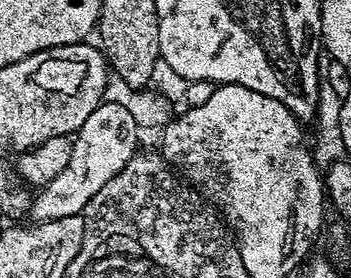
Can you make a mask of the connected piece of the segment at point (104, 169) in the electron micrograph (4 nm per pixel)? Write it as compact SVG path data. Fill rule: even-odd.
M102 103L82 122L82 126L71 137L72 149L70 150L70 162L43 188L39 189L32 197L32 210L30 213L33 221L57 220L58 218L70 218L83 213L85 206L130 162L130 158L137 155L136 135L138 129L134 117L118 104Z

